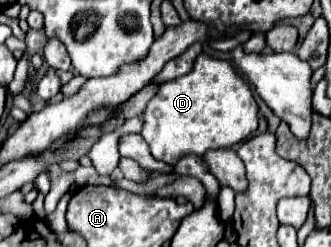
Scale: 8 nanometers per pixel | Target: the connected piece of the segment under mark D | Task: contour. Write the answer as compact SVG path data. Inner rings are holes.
M201 53L195 61L193 71L161 85L159 93L145 107L143 121L145 123L143 123L141 135L149 143L153 157L175 165L185 155L203 155L209 149L233 147L233 145L249 139L253 135L253 131L257 129L259 107L249 89L249 83L227 61L213 59L205 53Z

